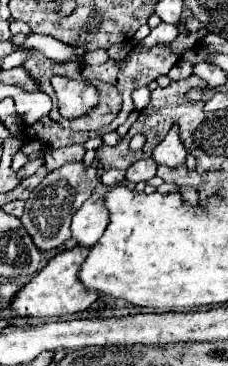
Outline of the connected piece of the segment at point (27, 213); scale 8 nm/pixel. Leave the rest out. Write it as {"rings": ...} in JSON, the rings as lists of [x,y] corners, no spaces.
{"rings":[[[67,163],[61,169],[49,173],[29,195],[25,201],[25,211],[21,215],[21,223],[25,231],[31,235],[33,243],[39,251],[51,251],[63,247],[67,239],[71,239],[71,217],[83,205],[83,201],[93,193],[97,185],[95,167],[85,167],[83,163]]]}

